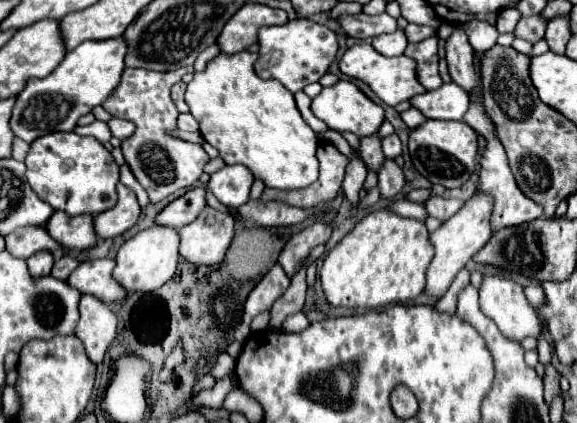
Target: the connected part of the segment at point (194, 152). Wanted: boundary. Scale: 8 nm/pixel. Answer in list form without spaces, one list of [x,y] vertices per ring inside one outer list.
[[[180,67],[176,71],[150,71],[150,69],[126,69],[122,81],[102,107],[114,117],[132,121],[136,131],[132,137],[122,141],[120,149],[126,159],[126,165],[146,189],[152,203],[162,201],[178,189],[190,187],[202,175],[204,165],[210,161],[202,145],[182,141],[172,133],[177,129],[178,109],[170,99],[170,87],[182,79],[184,73],[190,73],[192,67]]]

